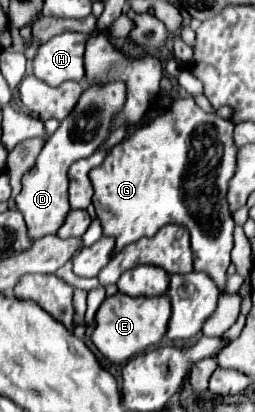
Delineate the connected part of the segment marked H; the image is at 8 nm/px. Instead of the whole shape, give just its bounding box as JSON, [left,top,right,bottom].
[34,32,96,86]

